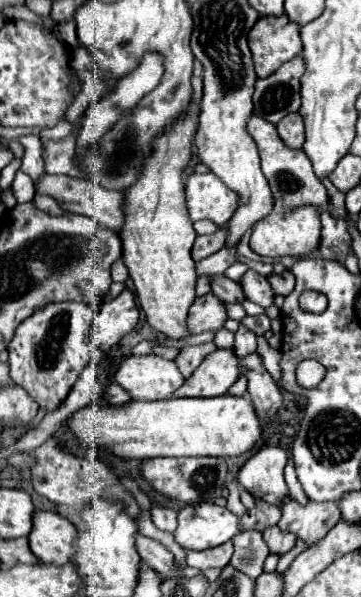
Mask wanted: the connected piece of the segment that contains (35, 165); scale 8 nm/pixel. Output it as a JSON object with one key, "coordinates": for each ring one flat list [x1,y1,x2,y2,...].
{"coordinates":[[27,135,27,137,21,137,19,141,25,147,21,171,27,173,33,179,33,183,37,183,45,175,45,163,41,157,41,139,37,135]]}

